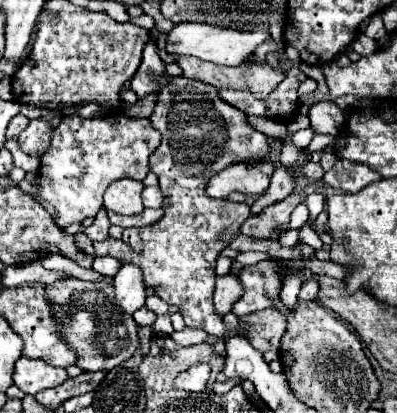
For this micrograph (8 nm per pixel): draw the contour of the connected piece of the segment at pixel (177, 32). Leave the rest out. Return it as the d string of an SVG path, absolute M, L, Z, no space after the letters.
M268 22L260 24L252 32L238 32L230 28L218 28L218 26L208 26L208 24L176 24L168 32L168 42L166 42L166 52L168 54L178 54L178 56L196 56L200 60L208 60L212 64L222 64L222 66L238 66L246 56L254 54L254 50L268 38Z

